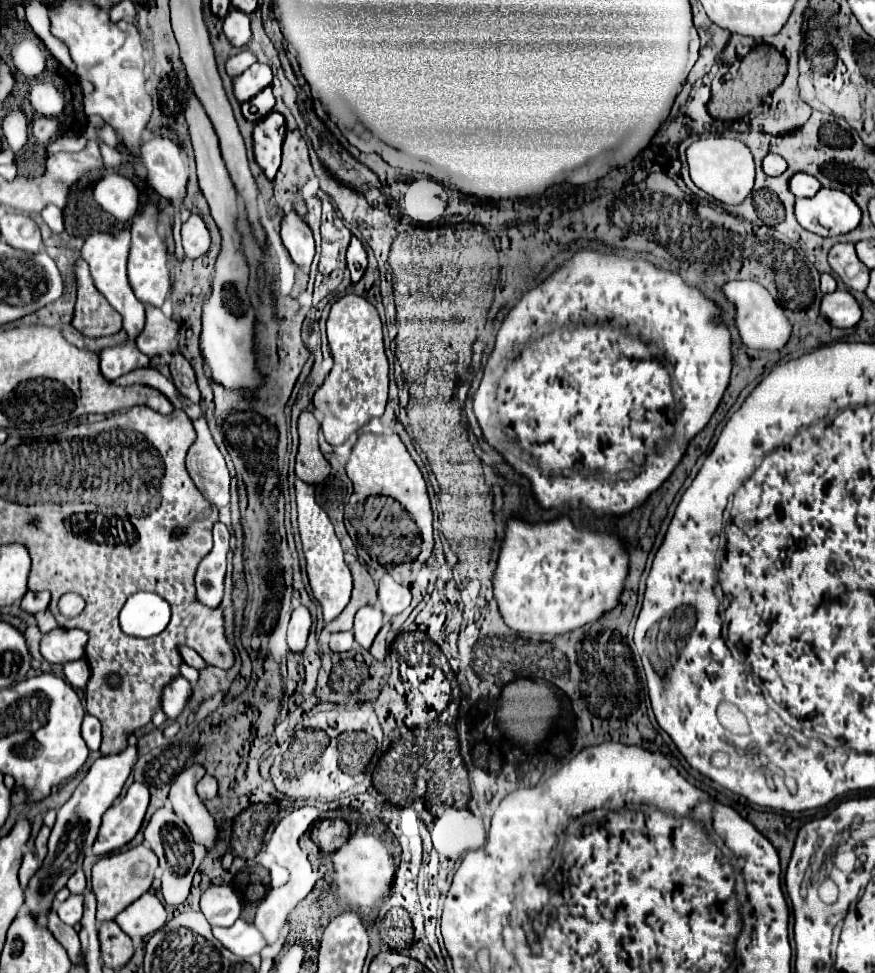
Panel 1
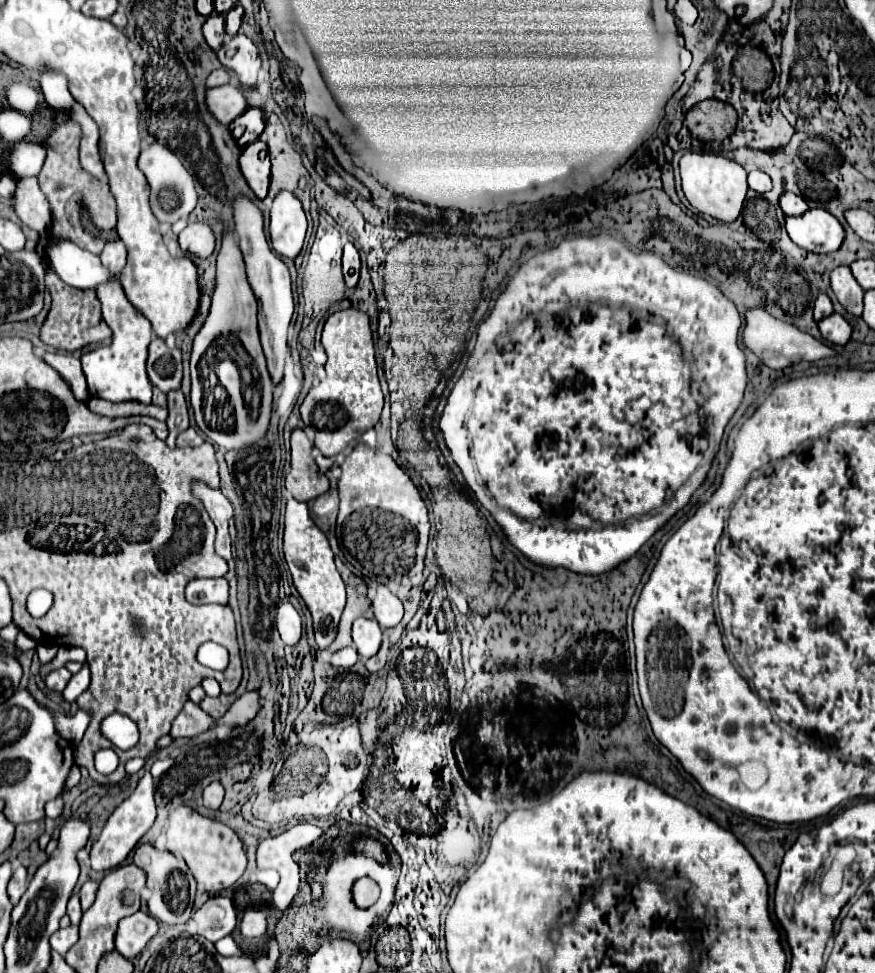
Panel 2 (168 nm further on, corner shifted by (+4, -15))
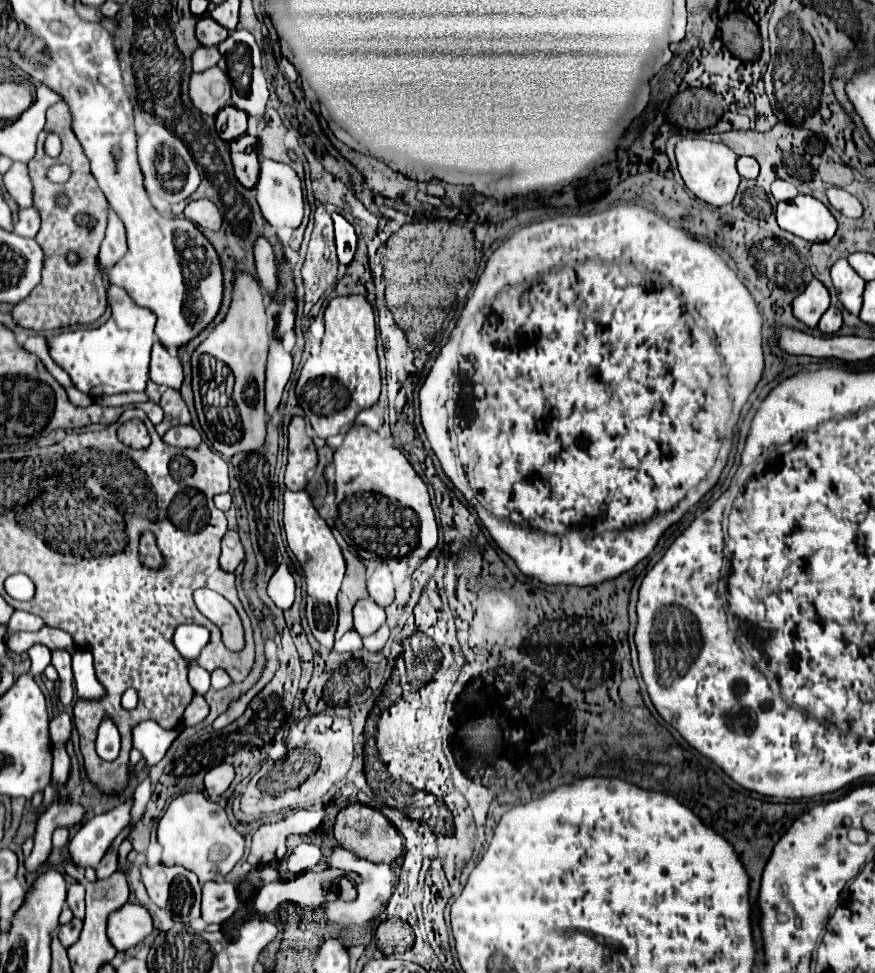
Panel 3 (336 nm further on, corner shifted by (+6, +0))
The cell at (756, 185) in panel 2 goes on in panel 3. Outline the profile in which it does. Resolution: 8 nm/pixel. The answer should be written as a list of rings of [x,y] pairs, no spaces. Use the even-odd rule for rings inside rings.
[[[740,156],[738,158],[738,172],[742,178],[756,178],[760,172],[760,166],[754,158],[750,156]]]

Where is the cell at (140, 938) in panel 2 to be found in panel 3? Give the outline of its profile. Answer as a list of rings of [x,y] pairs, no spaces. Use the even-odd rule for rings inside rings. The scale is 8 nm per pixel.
[[[126,902],[108,916],[108,938],[118,952],[140,944],[152,932],[152,918],[140,904]]]

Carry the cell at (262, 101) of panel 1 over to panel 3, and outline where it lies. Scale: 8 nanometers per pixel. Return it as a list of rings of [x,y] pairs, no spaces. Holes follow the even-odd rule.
[[[226,106],[222,108],[218,114],[216,114],[216,130],[220,132],[220,138],[230,142],[230,140],[236,140],[238,136],[246,134],[248,130],[248,116],[246,112],[238,110],[236,106]],[[226,124],[226,130],[222,130],[222,126]]]

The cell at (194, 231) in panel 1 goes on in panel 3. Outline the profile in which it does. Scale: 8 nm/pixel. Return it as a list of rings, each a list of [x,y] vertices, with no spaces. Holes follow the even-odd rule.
[[[192,200],[186,208],[184,208],[184,216],[198,228],[202,230],[220,230],[222,226],[222,214],[216,208],[216,204],[212,200]]]

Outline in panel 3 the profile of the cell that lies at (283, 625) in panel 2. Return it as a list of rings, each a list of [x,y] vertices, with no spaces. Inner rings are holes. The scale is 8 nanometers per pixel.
[[[286,564],[278,566],[274,576],[268,582],[268,596],[280,610],[290,610],[294,604],[294,578]]]

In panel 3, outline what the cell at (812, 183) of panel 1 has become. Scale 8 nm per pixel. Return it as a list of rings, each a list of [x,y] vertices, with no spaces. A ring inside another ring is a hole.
[[[776,180],[774,184],[772,184],[772,196],[778,200],[778,202],[786,202],[786,200],[792,200],[792,198],[796,198],[798,196],[798,190],[792,186],[792,184],[788,184],[786,180]]]

